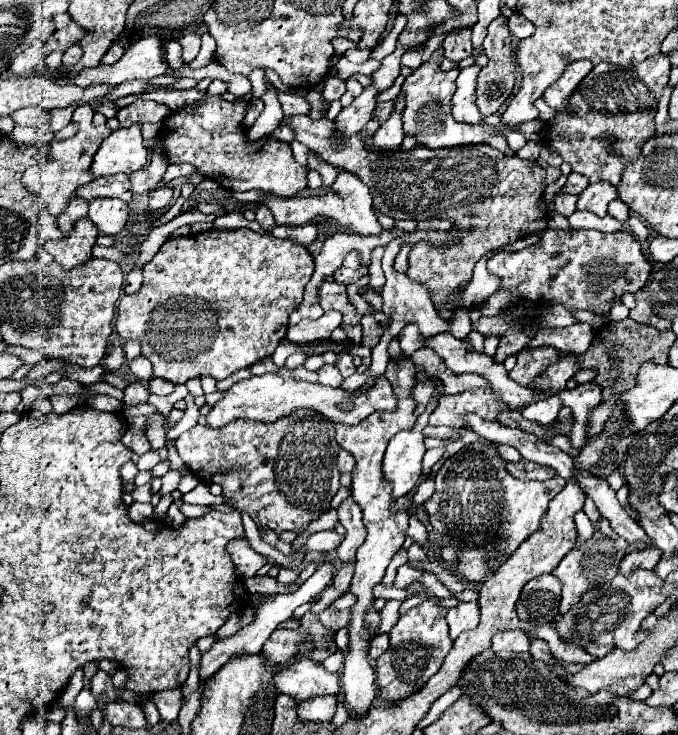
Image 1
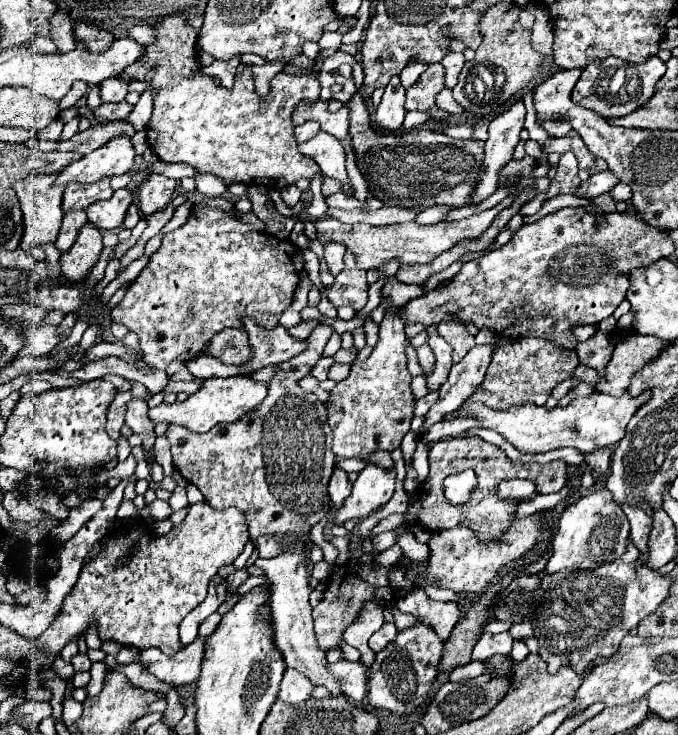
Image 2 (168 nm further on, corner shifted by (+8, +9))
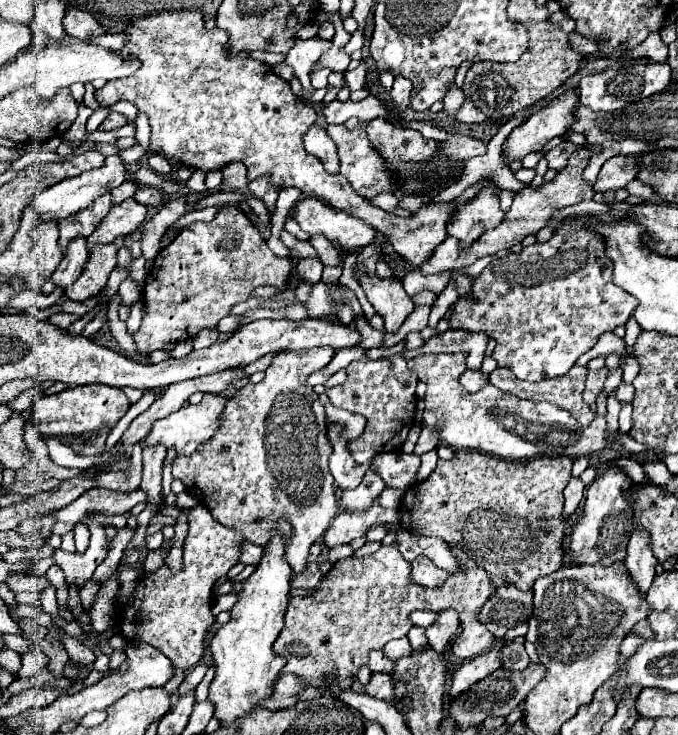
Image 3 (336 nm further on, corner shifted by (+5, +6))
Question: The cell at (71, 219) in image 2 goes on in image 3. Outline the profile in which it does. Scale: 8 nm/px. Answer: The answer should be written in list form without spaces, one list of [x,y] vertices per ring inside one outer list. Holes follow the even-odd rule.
[[[76,238],[74,242],[70,242],[70,246],[64,252],[62,262],[58,264],[56,272],[52,274],[52,280],[56,286],[68,286],[72,284],[78,274],[82,272],[84,264],[88,258],[88,240],[86,238]]]

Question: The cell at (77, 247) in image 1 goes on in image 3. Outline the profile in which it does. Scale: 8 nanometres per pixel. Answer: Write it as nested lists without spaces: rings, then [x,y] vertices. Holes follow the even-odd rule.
[[[94,244],[88,256],[88,262],[78,276],[76,282],[66,286],[66,296],[74,302],[84,302],[88,298],[94,298],[100,294],[100,290],[106,286],[106,280],[110,272],[116,266],[116,246],[110,244]]]

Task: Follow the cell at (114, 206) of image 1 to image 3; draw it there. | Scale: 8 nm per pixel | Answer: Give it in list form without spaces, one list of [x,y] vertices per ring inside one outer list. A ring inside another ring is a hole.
[[[128,198],[122,204],[114,204],[106,214],[106,218],[102,220],[102,224],[98,224],[98,230],[90,234],[88,244],[90,246],[92,242],[106,244],[106,242],[114,242],[120,236],[132,234],[144,222],[146,214],[148,214],[148,208],[138,204],[134,198]]]

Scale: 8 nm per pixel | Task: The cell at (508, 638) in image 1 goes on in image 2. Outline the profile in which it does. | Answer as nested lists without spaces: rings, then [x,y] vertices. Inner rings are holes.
[[[483,633],[481,639],[477,641],[477,645],[473,647],[471,661],[487,661],[493,655],[509,655],[511,645],[513,645],[513,639],[507,633],[499,633],[499,635]]]

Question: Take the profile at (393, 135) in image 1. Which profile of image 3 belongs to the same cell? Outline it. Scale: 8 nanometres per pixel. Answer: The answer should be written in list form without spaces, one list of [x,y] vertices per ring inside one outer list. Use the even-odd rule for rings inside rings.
[[[398,76],[394,80],[394,88],[390,90],[390,100],[394,102],[398,112],[404,112],[410,106],[410,90],[412,90],[412,84],[406,78]]]

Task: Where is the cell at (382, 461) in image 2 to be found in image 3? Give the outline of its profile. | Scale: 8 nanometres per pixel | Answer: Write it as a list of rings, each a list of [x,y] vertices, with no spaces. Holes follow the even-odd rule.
[[[392,452],[392,454],[378,454],[370,462],[370,470],[376,470],[376,474],[386,482],[390,488],[402,488],[408,490],[414,484],[414,474],[420,466],[420,458],[416,454],[404,454],[404,452]]]

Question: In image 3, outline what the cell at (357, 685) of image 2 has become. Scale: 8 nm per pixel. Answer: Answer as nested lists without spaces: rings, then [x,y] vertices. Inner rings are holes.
[[[376,672],[370,676],[368,684],[362,686],[362,692],[372,696],[372,698],[380,698],[380,700],[392,700],[392,678],[384,672]]]

